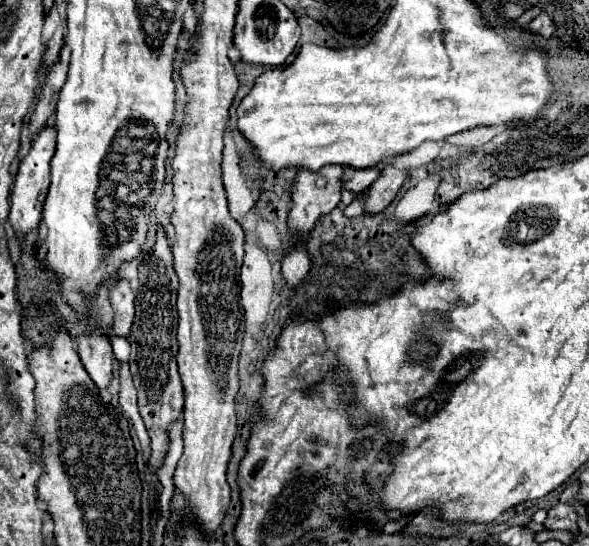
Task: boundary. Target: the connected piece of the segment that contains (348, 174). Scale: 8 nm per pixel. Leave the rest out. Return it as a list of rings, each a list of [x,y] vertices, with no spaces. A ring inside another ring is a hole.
[[[348,168],[348,170],[344,170],[344,176],[342,176],[342,188],[352,194],[360,194],[378,178],[378,174],[380,172],[374,168],[368,168],[368,170]]]

